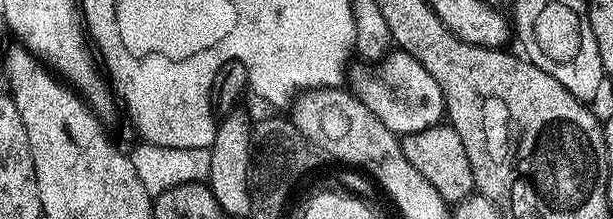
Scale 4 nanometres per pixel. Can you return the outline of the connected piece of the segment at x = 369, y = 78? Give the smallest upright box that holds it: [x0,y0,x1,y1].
[354,51,445,137]

